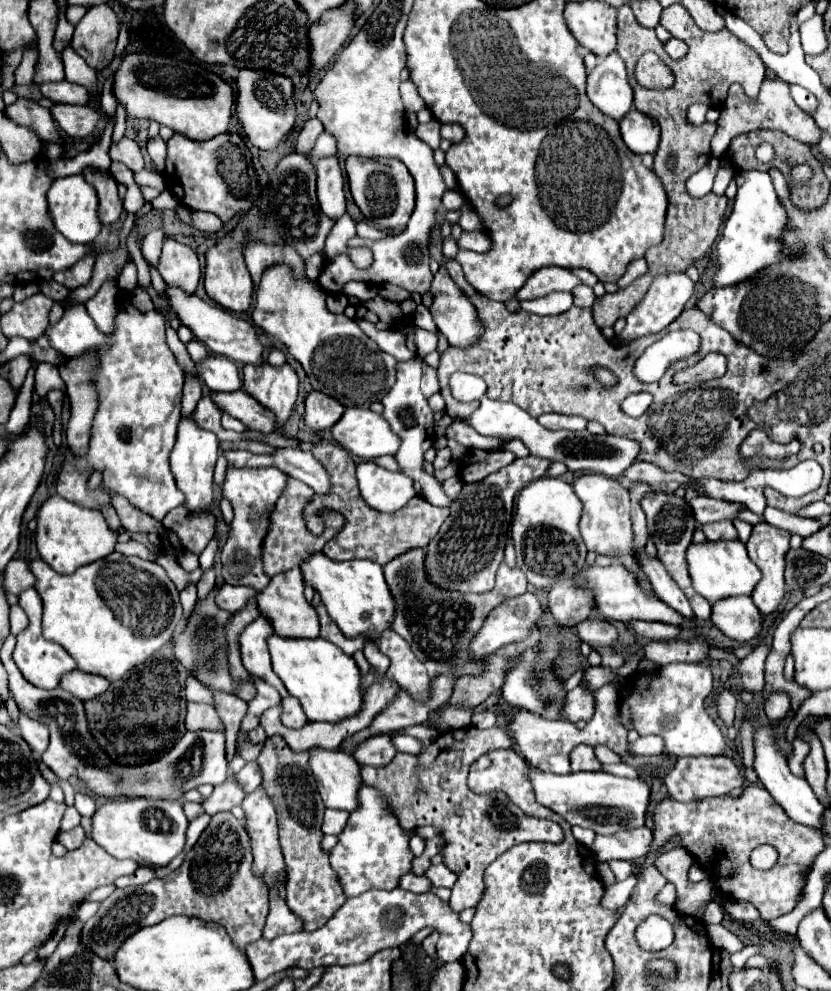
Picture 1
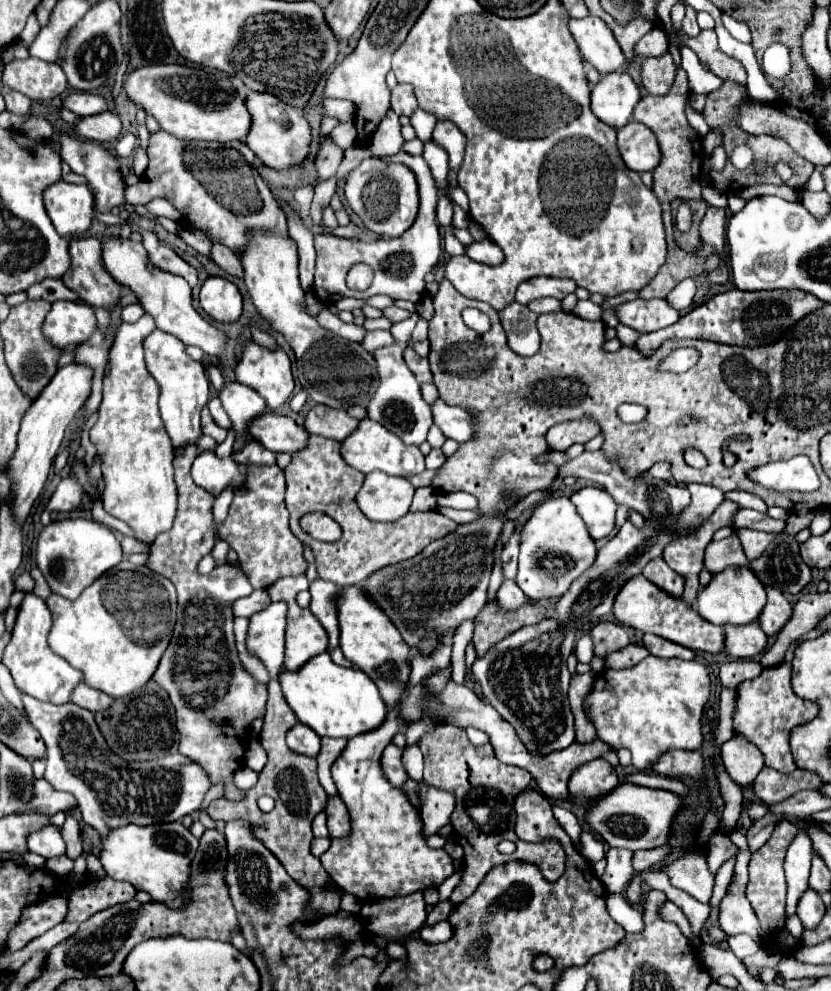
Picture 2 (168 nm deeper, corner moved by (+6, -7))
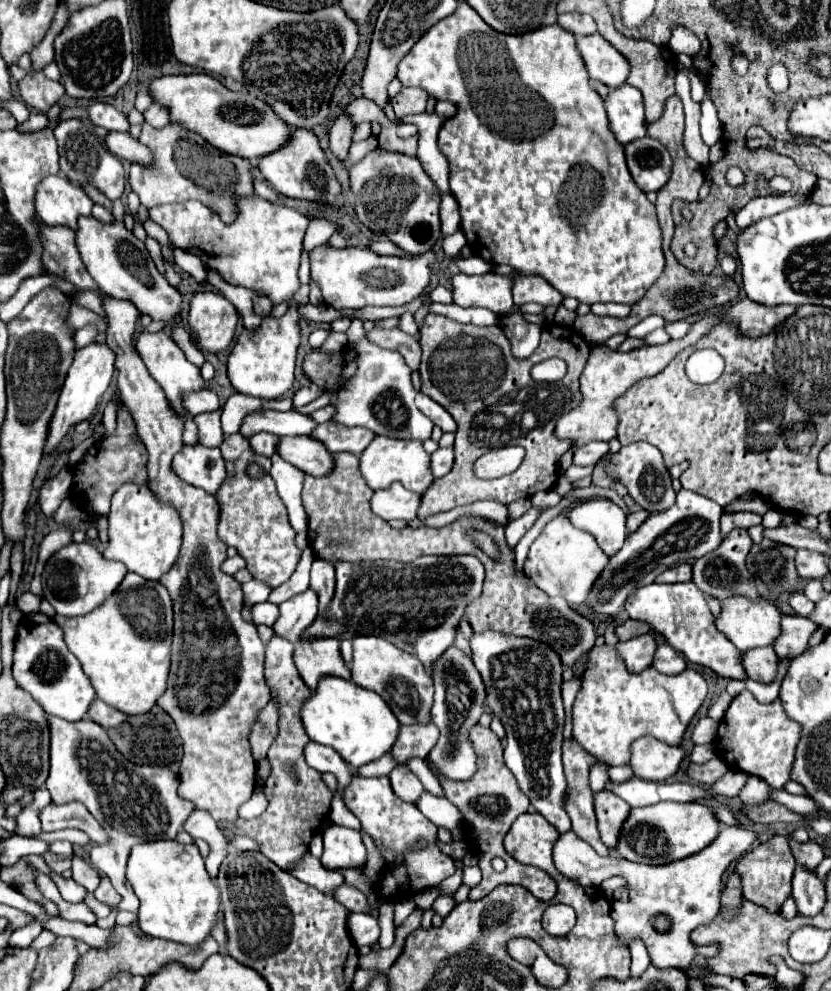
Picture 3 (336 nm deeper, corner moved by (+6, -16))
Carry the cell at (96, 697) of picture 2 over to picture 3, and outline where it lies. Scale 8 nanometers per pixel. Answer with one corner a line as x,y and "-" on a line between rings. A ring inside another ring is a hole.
96,698
90,704
88,718
92,718
102,728
114,728
114,726
118,726
118,724
122,724
126,720
126,714
124,712
118,712
116,708
112,708
112,706
108,706
108,704
104,704
102,700

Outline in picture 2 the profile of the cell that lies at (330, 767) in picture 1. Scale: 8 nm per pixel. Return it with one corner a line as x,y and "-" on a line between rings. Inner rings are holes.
330,797
326,805
328,813
328,833
330,839
342,839
350,835
350,815
346,811
346,805
340,797

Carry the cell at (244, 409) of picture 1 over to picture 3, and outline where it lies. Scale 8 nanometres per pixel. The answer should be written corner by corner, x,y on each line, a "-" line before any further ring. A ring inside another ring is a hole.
282,436
278,438
276,452
302,472
312,472
312,476
324,476
334,468
326,446
312,436

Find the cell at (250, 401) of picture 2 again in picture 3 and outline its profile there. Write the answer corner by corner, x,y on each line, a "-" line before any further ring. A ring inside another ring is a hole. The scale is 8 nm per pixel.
256,410
250,412
242,424
240,432
250,440
258,432
270,432
276,436
296,436
296,434
306,434
316,428
316,422
310,416
300,414
298,410
288,410
288,412
278,412
278,410

